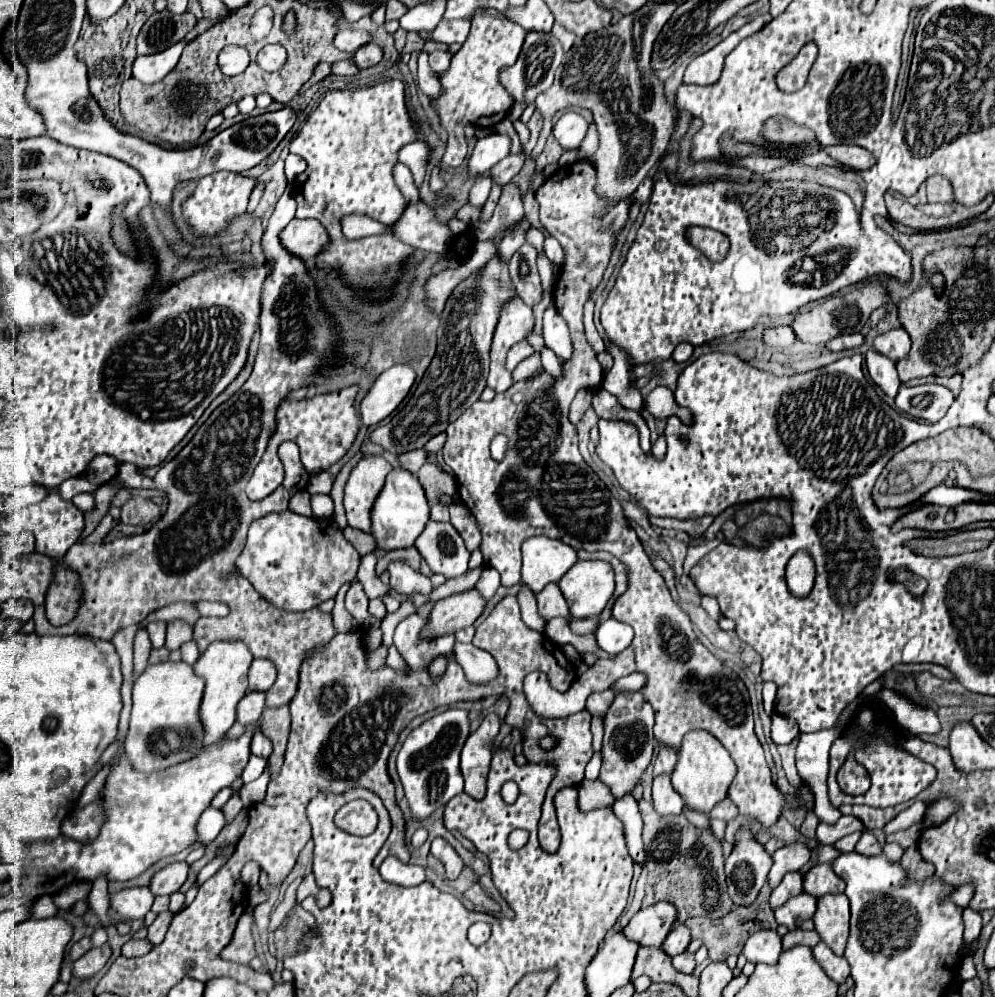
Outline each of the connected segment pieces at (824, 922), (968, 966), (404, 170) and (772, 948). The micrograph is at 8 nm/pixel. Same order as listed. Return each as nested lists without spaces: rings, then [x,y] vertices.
[[[824,895],[818,899],[816,913],[812,917],[816,931],[822,941],[834,949],[834,953],[844,953],[846,937],[848,937],[848,917],[850,905],[846,895]]]
[[[967,956],[962,960],[958,973],[963,981],[972,979],[977,975],[973,959],[970,958],[970,956]]]
[[[402,163],[396,165],[396,169],[394,169],[394,179],[396,179],[396,185],[400,187],[402,195],[406,197],[406,201],[408,201],[410,205],[412,205],[412,203],[418,203],[418,191],[416,191],[416,187],[414,187],[414,183],[412,183],[412,173],[410,173],[410,169],[408,169],[406,165],[402,165]]]
[[[762,929],[750,935],[744,947],[744,955],[748,957],[748,961],[754,963],[776,965],[780,953],[782,953],[782,939],[776,931],[770,929]]]

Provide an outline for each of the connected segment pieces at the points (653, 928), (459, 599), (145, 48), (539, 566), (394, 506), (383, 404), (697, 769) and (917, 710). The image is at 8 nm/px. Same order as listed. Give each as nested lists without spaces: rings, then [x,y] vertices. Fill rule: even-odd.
[[[658,901],[640,909],[632,917],[632,921],[624,927],[624,933],[626,937],[638,941],[640,945],[660,947],[674,923],[676,923],[676,907],[668,901]]]
[[[464,591],[458,595],[450,595],[440,599],[430,617],[428,617],[428,633],[448,633],[470,627],[484,611],[486,599],[476,591]]]
[[[168,9],[154,13],[142,27],[138,35],[138,55],[160,53],[186,37],[194,27],[194,15],[182,13],[174,15]]]
[[[528,537],[522,543],[522,583],[538,593],[548,583],[560,581],[576,561],[576,551],[560,539]]]
[[[392,469],[372,509],[372,535],[378,547],[384,551],[412,547],[416,537],[424,531],[428,519],[430,519],[430,507],[416,475],[412,475],[406,469]]]
[[[394,365],[386,369],[360,403],[360,417],[366,427],[386,419],[410,393],[416,373],[410,365]]]
[[[690,731],[682,739],[682,747],[678,753],[676,769],[672,771],[672,785],[682,795],[684,803],[690,809],[710,813],[712,807],[726,797],[728,785],[732,783],[732,777],[736,775],[736,765],[730,757],[730,753],[720,745],[720,741],[708,733],[708,731]]]
[[[884,689],[880,693],[880,701],[892,711],[896,723],[910,735],[938,735],[940,733],[940,721],[932,709],[916,707],[896,691]]]

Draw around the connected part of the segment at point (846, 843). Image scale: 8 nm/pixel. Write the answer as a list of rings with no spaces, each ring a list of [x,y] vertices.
[[[856,831],[856,833],[852,833],[852,835],[846,835],[846,837],[842,837],[840,841],[836,841],[836,849],[840,849],[840,851],[854,851],[854,847],[856,847],[856,843],[858,843],[858,839],[862,837],[862,831]]]

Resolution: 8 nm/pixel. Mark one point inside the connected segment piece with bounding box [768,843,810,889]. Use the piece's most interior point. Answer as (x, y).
(791, 857)

